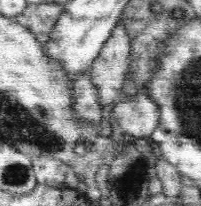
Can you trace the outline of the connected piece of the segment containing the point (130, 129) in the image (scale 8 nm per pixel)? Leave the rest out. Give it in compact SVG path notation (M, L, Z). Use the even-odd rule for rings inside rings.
M148 95L115 104L112 116L128 138L151 137L160 124L160 107Z

